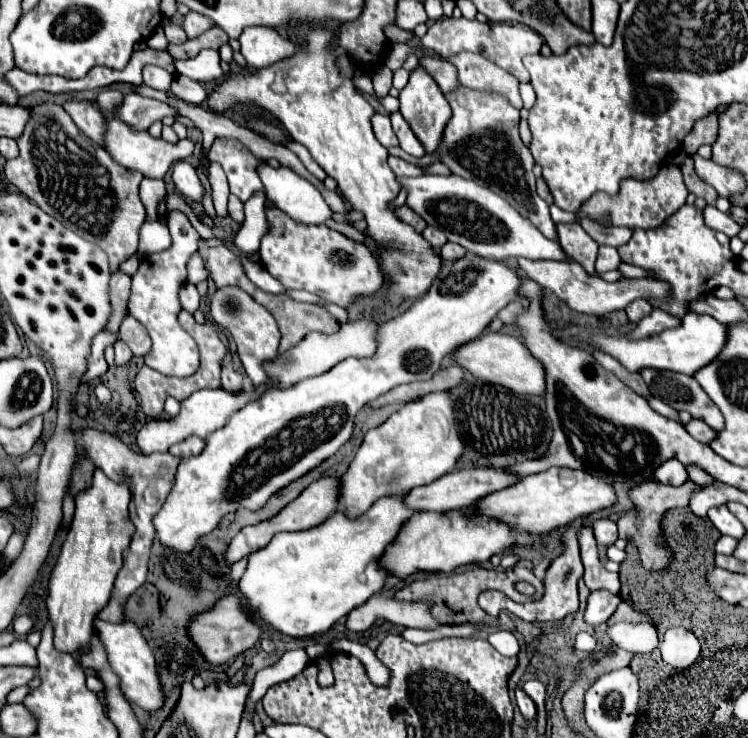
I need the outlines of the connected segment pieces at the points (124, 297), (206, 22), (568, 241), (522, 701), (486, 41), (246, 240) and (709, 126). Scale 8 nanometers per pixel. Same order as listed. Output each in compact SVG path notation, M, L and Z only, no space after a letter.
M122 269L112 273L110 295L112 295L112 319L108 321L106 331L116 331L128 313L128 297L130 297L130 275L124 273Z
M190 11L190 13L186 15L186 21L184 21L184 31L186 31L188 39L194 39L194 37L202 35L204 31L208 31L210 27L214 27L214 25L216 25L216 23L214 23L212 19L208 19L208 17L200 15L200 13Z
M564 223L564 225L556 225L558 231L558 241L562 245L562 249L566 251L568 257L576 259L588 275L594 275L594 261L596 261L596 253L598 253L598 243L592 241L588 237L588 233L580 227L580 223Z
M516 687L514 695L516 695L516 705L520 707L522 715L524 715L526 719L532 719L532 717L536 715L536 705L534 705L534 701L532 701L520 687Z
M442 17L436 23L432 23L428 27L428 33L422 37L422 47L432 49L434 53L442 55L442 57L450 57L450 55L458 55L462 51L470 51L470 53L478 53L482 57L486 57L488 61L496 63L498 67L502 67L504 71L508 71L510 75L514 75L518 81L530 81L530 75L526 71L526 67L522 65L524 55L534 55L540 53L542 47L542 39L540 35L536 35L536 31L532 31L530 27L518 25L518 23L480 23L476 19L454 19L454 17Z
M254 193L246 201L246 205L244 205L246 219L234 239L238 249L246 249L252 253L260 249L260 239L268 233L268 221L264 215L264 201L266 201L264 193Z
M708 115L708 119L700 119L700 123L696 123L696 127L686 135L682 147L688 155L696 153L696 149L704 143L712 145L718 137L718 115Z

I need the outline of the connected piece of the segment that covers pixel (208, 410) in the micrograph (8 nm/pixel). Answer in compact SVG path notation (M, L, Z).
M258 387L258 389L252 389L250 393L242 391L238 395L230 395L226 393L224 389L204 389L204 391L196 391L194 395L190 395L188 399L182 401L182 409L180 409L180 415L174 417L174 419L150 419L144 423L144 427L138 431L138 447L144 455L150 455L154 451L162 451L166 453L168 447L172 447L174 443L180 443L184 441L186 437L190 435L198 435L198 437L208 437L212 431L224 427L224 423L228 421L228 417L238 411L240 407L244 407L244 403L248 399L256 399L262 391L266 391L268 387Z

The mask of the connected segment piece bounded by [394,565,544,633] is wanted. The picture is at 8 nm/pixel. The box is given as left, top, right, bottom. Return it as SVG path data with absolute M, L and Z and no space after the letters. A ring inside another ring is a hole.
M519 567L506 569L506 571L492 571L492 569L470 569L461 573L452 573L450 575L442 575L432 573L425 579L414 581L410 585L406 585L404 589L398 589L394 593L394 599L398 601L424 601L429 605L431 613L435 620L441 624L461 625L471 623L477 629L477 633L486 626L499 626L498 617L487 615L478 605L478 596L486 590L498 590L516 601L516 603L528 603L528 601L538 601L542 599L544 587L542 581L538 581L532 571ZM520 579L528 579L528 583L532 583L536 593L531 597L526 597L522 593L518 593L514 589L514 581Z

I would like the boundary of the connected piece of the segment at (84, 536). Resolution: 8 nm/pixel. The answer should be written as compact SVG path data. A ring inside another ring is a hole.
M102 469L94 471L92 487L76 499L76 513L52 571L46 607L54 623L54 647L64 653L82 653L92 637L92 621L108 603L112 583L122 567L122 551L128 547L132 523L128 523L130 491L126 483L112 483Z

